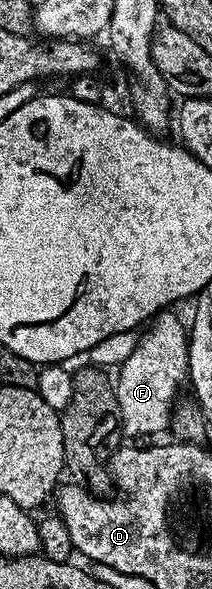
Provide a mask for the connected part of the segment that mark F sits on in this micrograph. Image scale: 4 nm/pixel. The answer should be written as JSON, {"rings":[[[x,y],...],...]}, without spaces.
{"rings":[[[172,311],[157,313],[139,334],[134,351],[119,366],[120,378],[114,381],[120,408],[120,427],[125,438],[131,439],[147,432],[160,435],[163,429],[169,428],[172,411],[178,401],[176,392],[183,385],[185,388],[188,381],[189,340],[190,333],[185,322],[183,325]]]}

